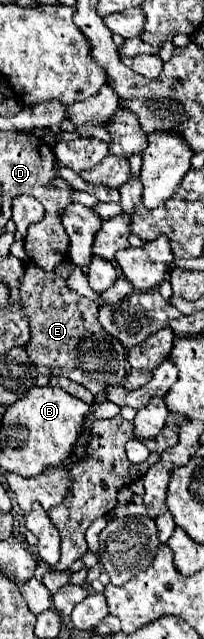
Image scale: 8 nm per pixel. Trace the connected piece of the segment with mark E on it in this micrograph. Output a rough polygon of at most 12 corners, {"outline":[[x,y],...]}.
{"outline":[[36,266],[20,278],[40,374],[92,394],[124,382],[98,306]]}

